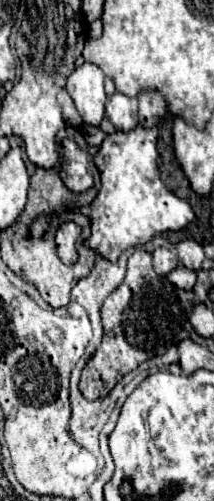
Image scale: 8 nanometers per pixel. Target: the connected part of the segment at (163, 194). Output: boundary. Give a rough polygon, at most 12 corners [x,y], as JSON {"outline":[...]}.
{"outline":[[109,134],[83,244],[109,262],[191,206],[159,178],[157,136]]}

